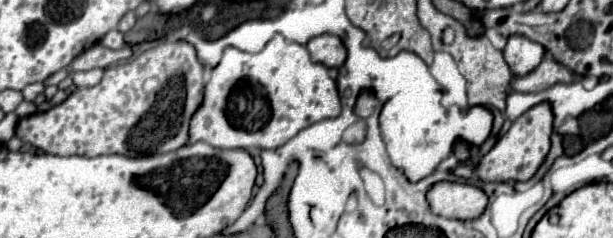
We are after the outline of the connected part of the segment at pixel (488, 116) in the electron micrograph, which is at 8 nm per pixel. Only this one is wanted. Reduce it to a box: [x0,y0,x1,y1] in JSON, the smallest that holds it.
[380,92,492,182]

